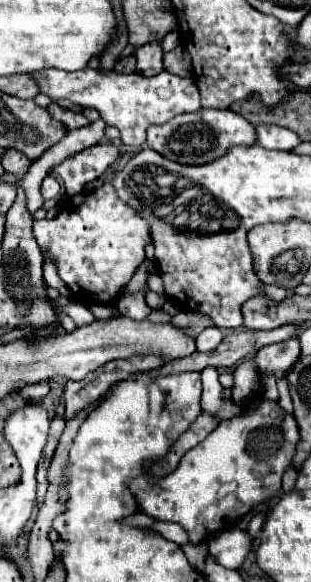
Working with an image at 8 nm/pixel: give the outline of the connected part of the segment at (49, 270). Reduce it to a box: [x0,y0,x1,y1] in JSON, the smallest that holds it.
[42,257,70,297]

